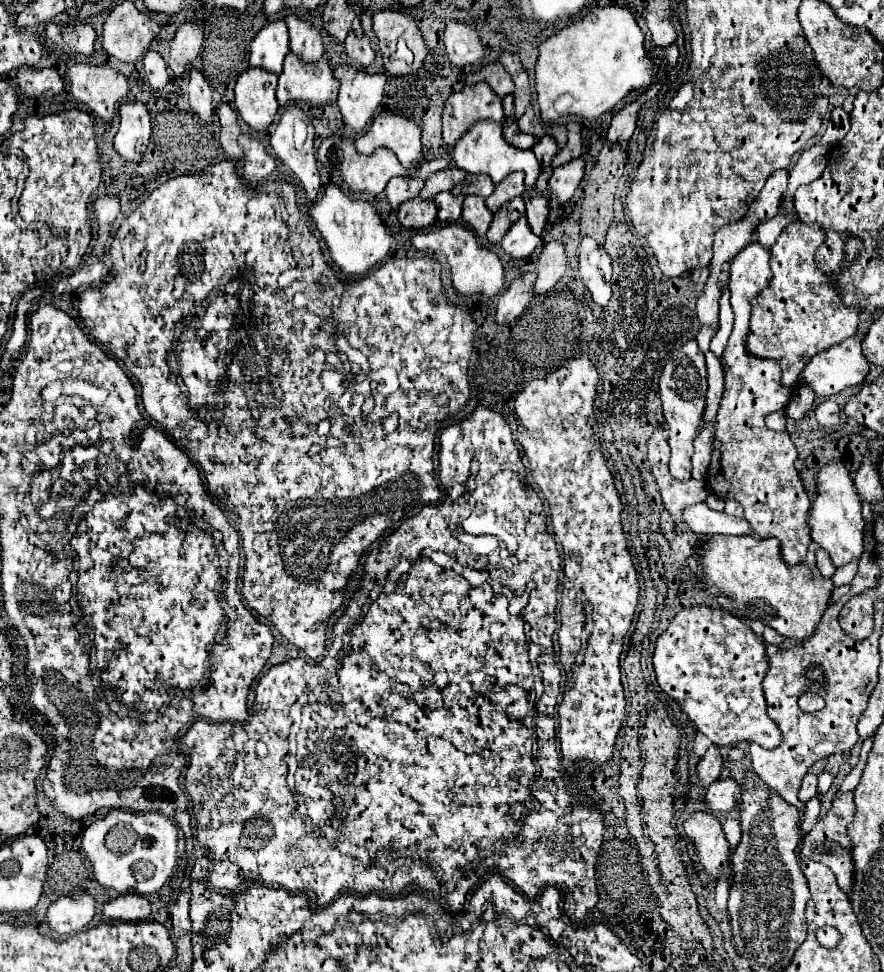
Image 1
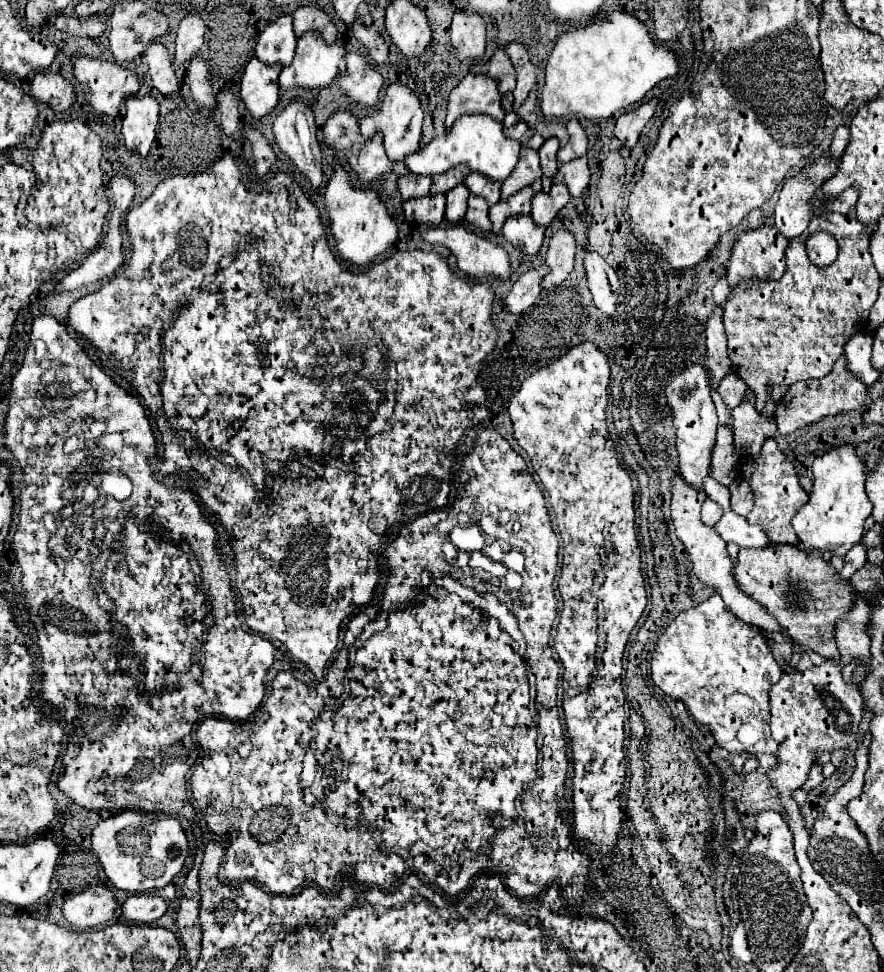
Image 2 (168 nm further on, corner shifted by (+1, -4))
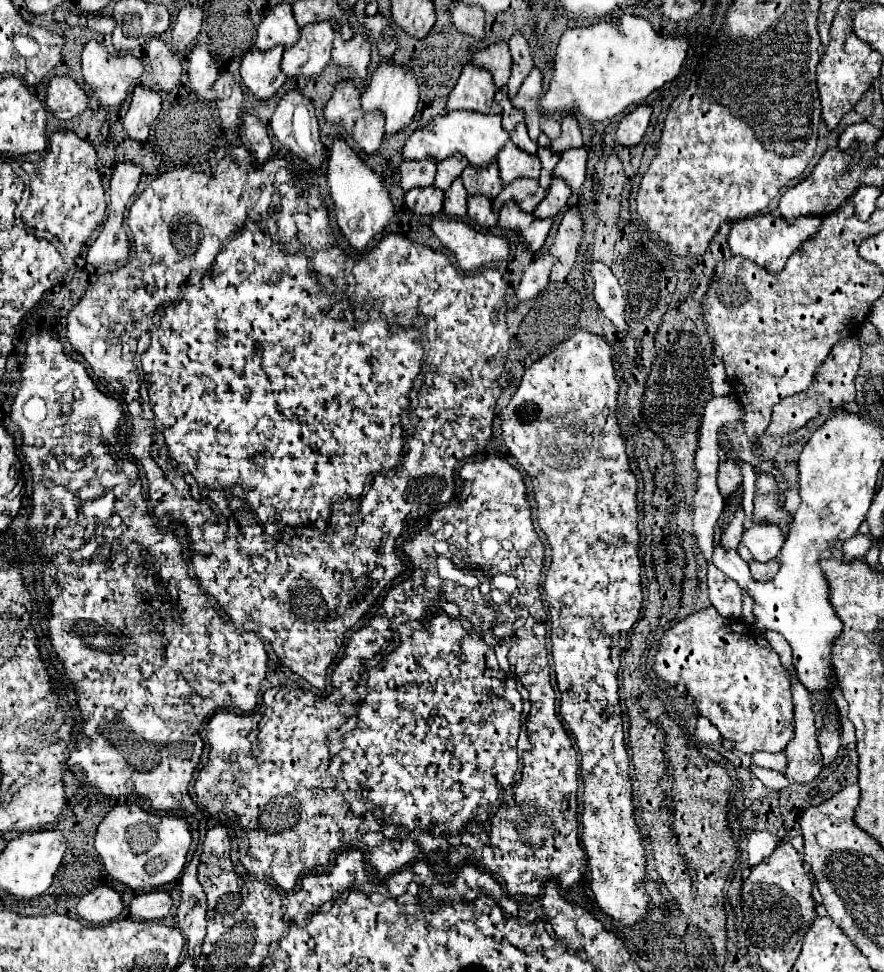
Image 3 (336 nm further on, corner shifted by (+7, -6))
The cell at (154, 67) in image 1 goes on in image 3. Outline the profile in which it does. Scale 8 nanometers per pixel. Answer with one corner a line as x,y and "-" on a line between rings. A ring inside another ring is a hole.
154,38
148,44
148,60
156,88
162,92
170,92
180,82
182,76
180,56
174,54
162,40

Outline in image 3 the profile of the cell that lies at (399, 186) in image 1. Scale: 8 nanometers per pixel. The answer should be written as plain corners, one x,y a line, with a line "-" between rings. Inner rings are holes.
404,160
400,164
400,186
404,192
408,192
412,188
432,186
434,176
436,176
436,162
434,160
422,160
422,162

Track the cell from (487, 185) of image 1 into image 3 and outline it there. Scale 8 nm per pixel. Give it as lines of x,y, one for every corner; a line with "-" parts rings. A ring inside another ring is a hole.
490,164
488,168
468,166
462,172
462,182
470,196
486,196
486,198
494,200
498,196
498,192
502,190
496,164

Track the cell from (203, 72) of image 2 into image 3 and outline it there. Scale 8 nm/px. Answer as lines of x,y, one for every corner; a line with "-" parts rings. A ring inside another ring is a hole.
196,44
188,54
188,76
190,76
190,86
194,88
199,98
215,100
212,84
218,80
220,70
204,44

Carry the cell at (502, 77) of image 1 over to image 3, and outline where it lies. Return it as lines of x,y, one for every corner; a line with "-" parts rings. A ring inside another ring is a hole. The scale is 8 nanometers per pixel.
496,42
492,46
488,46
486,50
480,50
474,54
472,64
478,68
486,68
492,78
496,88
506,86
508,78
510,78
510,66
512,66
512,56
508,50
506,42

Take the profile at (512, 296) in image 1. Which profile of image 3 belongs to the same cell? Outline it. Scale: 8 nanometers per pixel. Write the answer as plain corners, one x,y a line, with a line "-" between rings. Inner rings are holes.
542,254
538,256
522,274
522,280
516,288
516,294
514,298
518,302
526,302
530,298
534,298
538,292
544,290
544,286
548,284
548,274
550,274
550,268
554,264
554,258
550,254

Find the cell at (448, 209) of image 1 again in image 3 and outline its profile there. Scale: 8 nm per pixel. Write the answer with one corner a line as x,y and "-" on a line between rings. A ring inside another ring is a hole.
456,178
450,190
444,192
444,214
450,218
462,218
466,214
466,198
468,194
462,186
462,178

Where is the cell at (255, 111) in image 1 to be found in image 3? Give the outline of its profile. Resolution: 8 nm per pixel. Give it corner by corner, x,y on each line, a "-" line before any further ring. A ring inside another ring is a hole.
276,46
274,50
260,52
250,50
240,66
240,76
248,92
260,100
266,100
278,92
278,88
286,82
286,76
280,72
280,60
282,60
282,46

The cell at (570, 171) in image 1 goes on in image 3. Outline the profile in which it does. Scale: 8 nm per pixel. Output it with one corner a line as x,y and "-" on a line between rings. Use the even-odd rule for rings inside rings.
572,148
562,152
558,166
554,168
554,176
562,178
572,192
576,192
586,178
586,150

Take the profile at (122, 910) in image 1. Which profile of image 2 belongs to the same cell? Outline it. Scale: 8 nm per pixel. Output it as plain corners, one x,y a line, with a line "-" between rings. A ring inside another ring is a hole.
138,894
130,896
122,904
122,916
136,924
152,924
168,910
168,902
154,894

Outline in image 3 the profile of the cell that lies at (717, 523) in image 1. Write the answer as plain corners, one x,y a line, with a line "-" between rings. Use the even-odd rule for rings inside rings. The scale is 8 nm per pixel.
754,524
752,528
742,532
740,544
752,552
754,560
768,562
768,560
778,556
780,548
784,544
784,536
782,536
782,530
778,526

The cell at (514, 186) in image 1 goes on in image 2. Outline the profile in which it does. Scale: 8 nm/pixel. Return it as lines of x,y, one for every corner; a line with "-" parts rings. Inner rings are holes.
522,146
520,160
518,160
514,172
502,182
502,200
506,200
508,196
518,192
520,188
524,188
540,178
542,178
542,170
540,170
538,152
528,148
528,146

